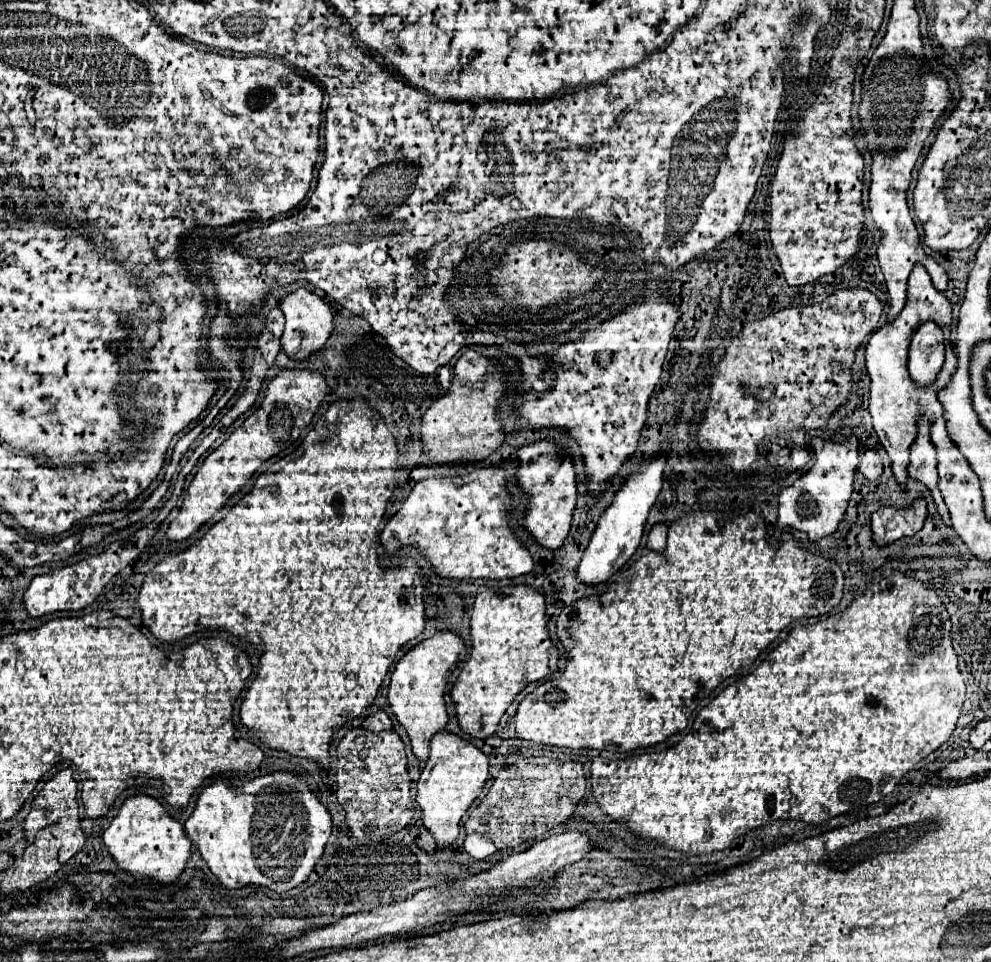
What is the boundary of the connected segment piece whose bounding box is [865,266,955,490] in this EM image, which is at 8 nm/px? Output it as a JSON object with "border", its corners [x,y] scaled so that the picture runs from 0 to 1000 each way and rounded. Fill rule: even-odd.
{"border":[[[923,277],[917,287],[915,297],[915,316],[911,324],[899,335],[887,341],[877,358],[875,358],[875,387],[879,393],[879,414],[877,414],[877,428],[881,432],[881,445],[887,453],[889,464],[897,472],[899,489],[909,505],[909,509],[915,509],[915,484],[917,484],[917,466],[925,455],[925,439],[929,432],[943,437],[952,432],[952,420],[946,416],[943,405],[950,405],[960,395],[960,385],[964,385],[964,364],[958,353],[960,347],[960,316],[954,310],[952,304],[943,301],[943,297],[937,291],[937,285],[931,281],[931,277]],[[943,335],[954,349],[954,378],[946,391],[946,395],[937,401],[925,401],[919,397],[919,391],[915,389],[915,366],[921,351],[921,345],[933,337]]]}

